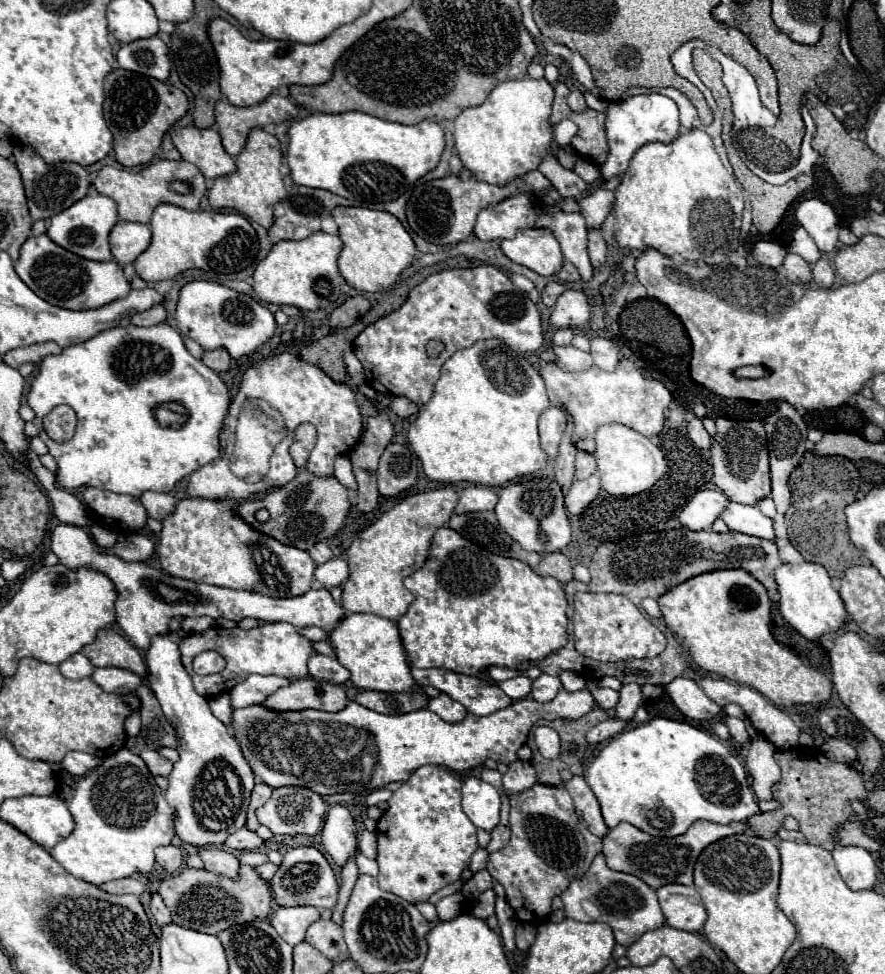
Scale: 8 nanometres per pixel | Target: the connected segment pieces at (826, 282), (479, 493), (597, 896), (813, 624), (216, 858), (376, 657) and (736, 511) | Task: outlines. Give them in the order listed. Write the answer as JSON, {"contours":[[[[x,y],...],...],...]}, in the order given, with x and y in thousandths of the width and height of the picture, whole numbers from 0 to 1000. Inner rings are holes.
{"contours":[[[[933,266],[922,268],[922,270],[918,272],[918,280],[920,280],[920,293],[924,293],[924,295],[929,295],[929,297],[942,293],[945,282],[942,282],[940,272],[938,272]]],[[[533,498],[520,504],[520,514],[513,523],[513,527],[531,527],[531,525],[551,525],[558,523],[563,516],[563,506],[545,500],[545,498]]],[[[676,876],[664,892],[664,896],[659,900],[651,902],[644,913],[640,913],[635,919],[637,925],[637,935],[640,941],[651,944],[651,946],[660,946],[660,933],[655,931],[658,923],[669,923],[678,933],[680,933],[680,948],[687,948],[694,954],[694,962],[701,970],[714,970],[719,964],[723,964],[730,956],[744,954],[750,950],[750,937],[746,933],[741,915],[737,911],[732,911],[725,902],[710,898],[710,896],[701,896],[701,894],[692,894],[685,888],[685,880],[682,876]]],[[[886,578],[881,584],[877,584],[877,599],[879,599],[879,609],[881,609],[881,629],[886,638],[893,640],[906,654],[922,658],[931,650],[945,650],[947,646],[960,640],[956,621],[949,609],[942,605],[940,592],[929,580]]],[[[235,870],[235,872],[226,872],[226,880],[231,884],[231,892],[233,894],[249,896],[249,898],[255,898],[260,902],[269,902],[271,886],[269,886],[269,882],[262,876],[253,874],[253,872]]],[[[398,629],[391,631],[389,638],[373,648],[373,660],[380,666],[382,679],[398,691],[400,703],[409,707],[438,709],[438,711],[456,711],[468,705],[466,683],[454,662],[452,648],[445,638],[425,633],[418,629]]],[[[823,516],[820,523],[814,527],[814,533],[823,539],[825,545],[854,549],[861,553],[875,553],[872,533],[866,531],[856,521]]]]}

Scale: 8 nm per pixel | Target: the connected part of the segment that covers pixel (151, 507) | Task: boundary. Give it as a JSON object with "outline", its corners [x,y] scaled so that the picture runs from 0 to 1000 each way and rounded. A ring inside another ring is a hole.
{"outline":[[[165,504],[158,508],[158,516],[165,521],[167,529],[172,533],[181,533],[185,535],[185,531],[190,531],[190,527],[194,527],[199,514],[194,508],[190,506],[176,506],[176,504]]]}

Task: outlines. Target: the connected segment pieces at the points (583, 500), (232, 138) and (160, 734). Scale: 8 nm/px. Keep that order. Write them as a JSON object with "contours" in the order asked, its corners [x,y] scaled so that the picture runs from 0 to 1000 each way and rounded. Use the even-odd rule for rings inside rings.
{"contours":[[[[667,488],[664,492],[649,494],[642,508],[640,508],[640,523],[646,529],[658,527],[678,506],[678,492],[676,488]]],[[[312,95],[285,110],[267,110],[255,104],[246,104],[242,110],[242,120],[246,137],[251,141],[251,149],[262,161],[273,155],[282,132],[298,130],[301,126],[328,124],[334,118],[337,110],[325,100]]],[[[160,701],[154,709],[156,709],[158,720],[160,720],[160,728],[158,728],[160,748],[158,748],[158,757],[172,769],[199,767],[199,763],[201,763],[199,748],[185,736],[183,728],[181,728],[181,722],[176,720],[176,714],[169,709],[169,705],[165,701]]]]}

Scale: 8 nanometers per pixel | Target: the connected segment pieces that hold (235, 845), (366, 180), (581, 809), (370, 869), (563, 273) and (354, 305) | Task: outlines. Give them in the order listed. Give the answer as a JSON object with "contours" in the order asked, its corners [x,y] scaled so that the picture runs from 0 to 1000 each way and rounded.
{"contours":[[[[269,851],[267,855],[262,855],[262,859],[258,859],[255,870],[264,872],[264,874],[287,874],[294,868],[298,868],[298,863],[282,851]]],[[[359,114],[350,116],[346,122],[332,124],[328,128],[325,143],[328,147],[323,153],[323,165],[334,190],[368,194],[384,202],[409,208],[436,208],[450,204],[470,184],[475,184],[495,169],[502,155],[502,134],[488,122],[481,122],[472,128],[454,128],[407,114],[393,114],[382,118]]],[[[646,798],[644,802],[635,804],[637,810],[646,816],[649,820],[649,829],[651,829],[651,835],[653,839],[662,845],[664,853],[671,855],[673,859],[685,859],[687,857],[687,849],[680,841],[680,835],[678,835],[678,826],[676,826],[676,820],[673,816],[669,814],[669,810],[664,808],[664,804],[660,802],[660,798]]],[[[402,876],[402,888],[405,888],[407,896],[411,896],[411,898],[420,898],[420,900],[427,898],[427,886],[423,882],[411,880],[409,876]]],[[[637,268],[635,276],[631,278],[631,286],[640,289],[640,291],[651,291],[655,286],[655,280],[653,280],[653,276],[644,268]]],[[[409,303],[395,305],[373,321],[373,336],[395,336],[416,317],[418,317],[418,309],[414,305]]]]}

